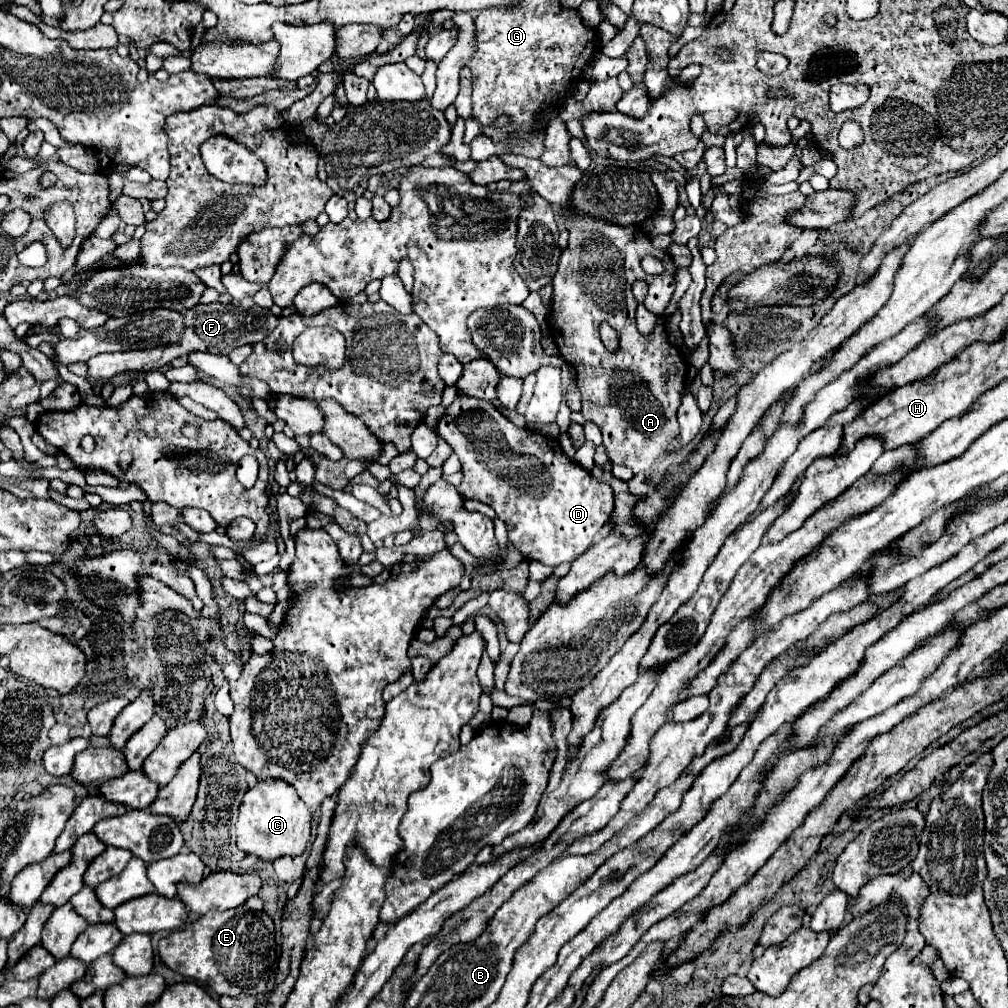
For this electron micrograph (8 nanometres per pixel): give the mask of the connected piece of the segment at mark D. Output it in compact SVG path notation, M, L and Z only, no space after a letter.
M457 395L457 399L451 405L451 411L453 407L459 407L459 413L455 417L447 413L439 421L435 433L441 435L451 445L451 449L457 453L463 465L463 483L459 487L461 497L479 499L481 503L493 507L497 517L505 521L509 539L529 561L539 561L545 565L561 565L565 561L569 563L575 561L585 549L589 549L593 537L607 523L613 511L611 487L607 483L599 483L595 477L591 477L589 471L571 461L561 451L557 439L549 439L545 435L529 433L527 429L515 427L489 401Z

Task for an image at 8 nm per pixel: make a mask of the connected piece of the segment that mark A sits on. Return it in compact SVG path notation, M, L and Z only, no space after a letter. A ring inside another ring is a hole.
M567 215L565 227L569 231L569 241L553 277L549 335L559 347L565 363L577 371L575 381L581 391L581 415L601 429L611 463L625 465L633 469L633 473L647 473L653 463L669 451L671 441L679 437L677 409L687 363L679 349L669 343L665 321L661 321L675 291L677 267L669 253L655 249L639 227L621 227L587 215ZM643 255L659 257L665 263L665 275L645 275L641 269ZM639 279L647 281L649 287L645 307L659 319L649 335L639 333L635 327L637 301L631 293L631 285ZM603 321L619 333L621 349L617 353L609 353L601 343L599 327Z

